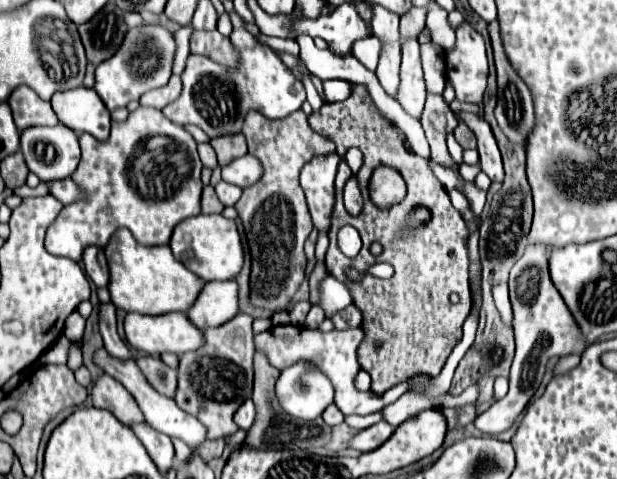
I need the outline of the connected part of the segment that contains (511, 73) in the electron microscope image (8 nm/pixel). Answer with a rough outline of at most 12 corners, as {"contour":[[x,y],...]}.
{"contour":[[499,24],[489,26],[497,66],[495,118],[509,142],[525,146],[533,98],[509,64]]}

